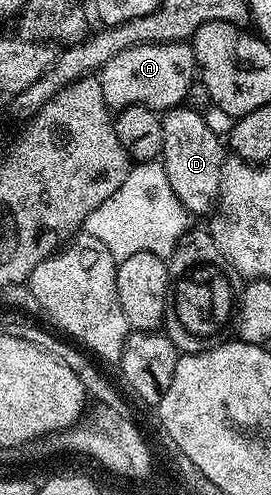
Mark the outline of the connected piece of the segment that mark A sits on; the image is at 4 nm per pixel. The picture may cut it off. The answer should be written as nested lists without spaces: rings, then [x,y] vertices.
[[[186,42],[141,44],[125,48],[116,54],[116,58],[108,58],[97,77],[100,90],[104,90],[104,102],[111,110],[139,104],[161,114],[167,108],[177,108],[185,101],[188,88],[196,79],[194,49]]]

